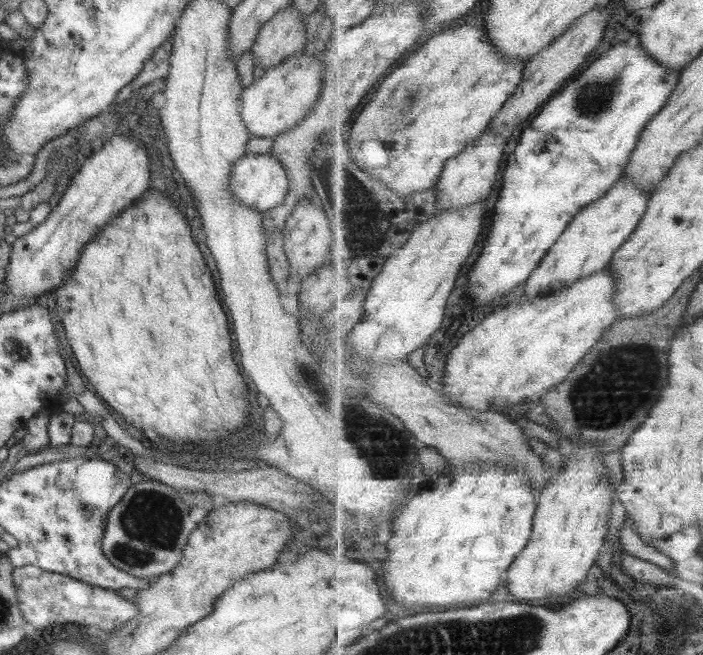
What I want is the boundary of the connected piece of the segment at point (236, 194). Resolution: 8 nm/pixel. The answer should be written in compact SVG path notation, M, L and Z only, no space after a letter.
M269 152L262 155L254 153L244 155L233 164L231 172L233 175L231 176L229 192L238 202L258 212L265 212L282 204L288 192L289 180L285 168Z

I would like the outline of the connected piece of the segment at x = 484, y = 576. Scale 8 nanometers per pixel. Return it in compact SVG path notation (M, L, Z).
M487 462L487 464L472 464L472 467L466 467L464 469L457 469L452 467L456 470L454 475L447 475L446 477L442 477L435 481L434 486L432 489L429 490L422 490L420 494L416 495L413 499L411 499L410 504L406 505L404 508L400 510L400 513L394 520L394 533L391 537L387 537L387 545L390 549L390 555L387 560L384 560L385 563L385 574L386 574L386 584L388 584L388 590L390 590L390 594L394 596L395 602L399 602L402 606L408 606L408 608L414 608L414 606L422 606L422 608L426 608L426 606L444 606L446 610L458 610L462 609L462 606L472 607L472 604L476 602L476 600L493 600L494 594L496 594L496 590L506 584L506 580L508 579L509 570L513 566L516 559L522 555L526 551L526 547L529 546L531 540L533 539L533 532L535 529L535 520L536 515L539 509L538 503L538 496L533 487L533 481L529 480L529 476L526 476L525 469L522 468L515 468L515 465L510 464L495 464L495 462Z

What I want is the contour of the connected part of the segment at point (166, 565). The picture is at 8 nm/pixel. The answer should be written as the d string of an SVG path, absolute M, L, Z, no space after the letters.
M144 478L140 482L131 484L122 496L120 502L110 510L103 539L101 540L104 557L116 568L132 574L134 577L155 578L158 575L170 572L182 560L182 549L188 542L190 533L197 527L192 521L191 508L180 496L181 491L168 488L160 481Z

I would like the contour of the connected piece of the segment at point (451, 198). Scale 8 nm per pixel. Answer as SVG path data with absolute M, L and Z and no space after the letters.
M486 132L476 141L476 146L467 148L462 154L450 159L440 182L437 184L439 207L443 210L450 210L451 208L472 206L488 200L494 192L496 182L498 182L498 174L502 170L506 146L508 146L506 138L499 132Z

